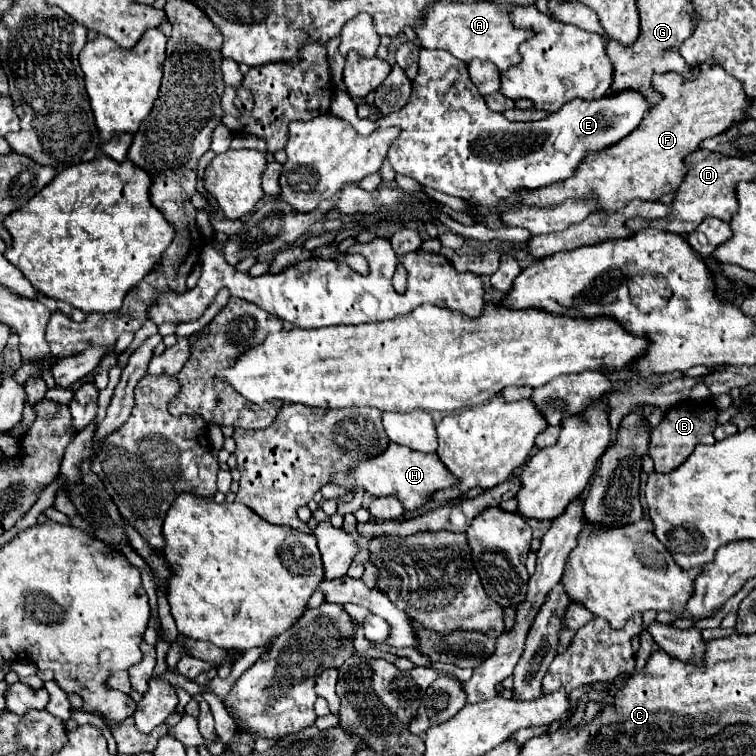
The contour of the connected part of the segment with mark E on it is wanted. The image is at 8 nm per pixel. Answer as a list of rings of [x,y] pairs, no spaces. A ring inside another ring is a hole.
[[[428,49],[420,51],[420,67],[412,79],[412,95],[400,111],[370,121],[358,117],[356,103],[344,91],[334,91],[330,99],[330,113],[348,121],[364,137],[380,127],[396,125],[402,129],[388,151],[390,165],[396,173],[408,175],[424,187],[486,207],[498,207],[510,201],[512,207],[502,215],[504,223],[508,227],[524,227],[532,235],[564,231],[568,225],[586,219],[594,211],[594,199],[564,201],[558,207],[538,209],[520,205],[516,191],[538,189],[572,177],[574,167],[580,165],[588,151],[610,147],[632,133],[648,107],[644,97],[630,89],[596,101],[574,99],[542,121],[512,123],[504,119],[502,113],[486,107],[464,63],[452,59],[446,51]]]

